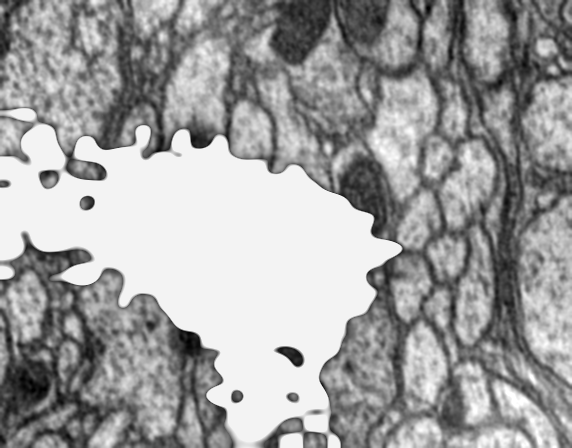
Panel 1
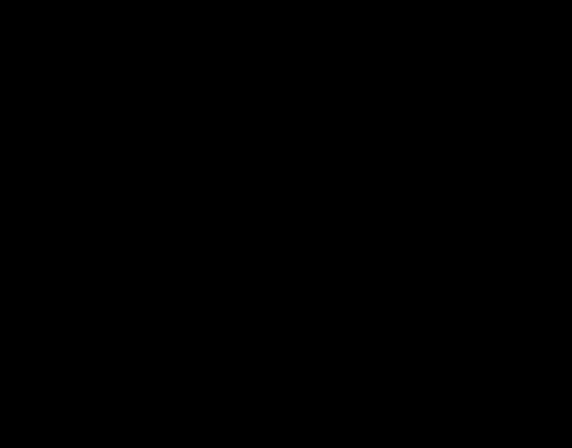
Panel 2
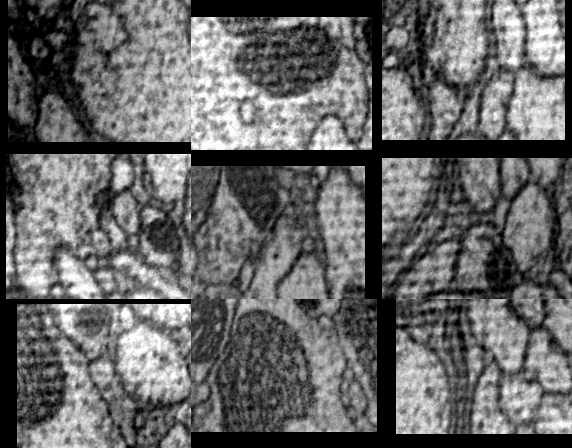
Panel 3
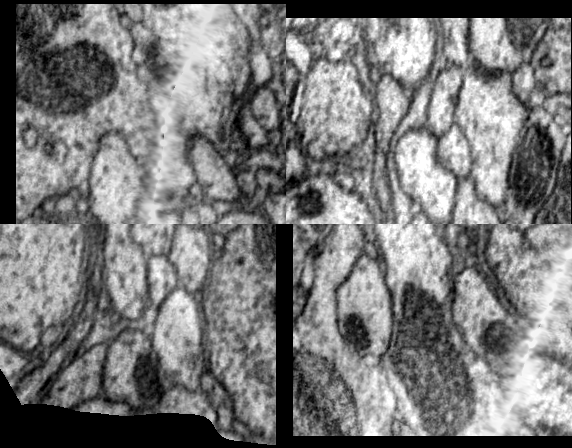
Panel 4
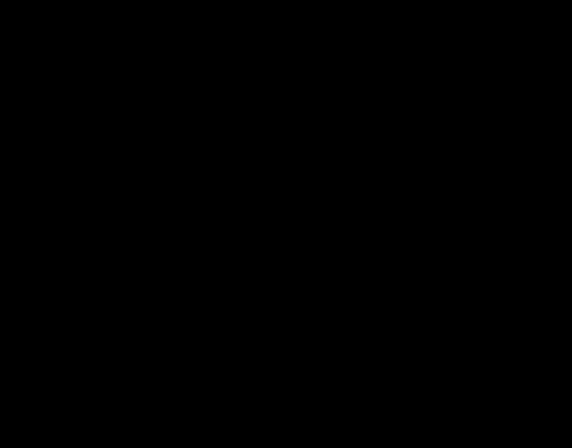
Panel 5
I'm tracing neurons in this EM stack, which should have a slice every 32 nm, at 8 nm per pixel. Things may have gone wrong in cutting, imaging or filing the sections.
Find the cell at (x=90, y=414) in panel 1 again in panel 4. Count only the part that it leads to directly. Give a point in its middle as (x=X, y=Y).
(x=245, y=180)

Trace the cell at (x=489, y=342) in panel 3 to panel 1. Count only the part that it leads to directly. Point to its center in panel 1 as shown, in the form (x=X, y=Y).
(x=470, y=184)

